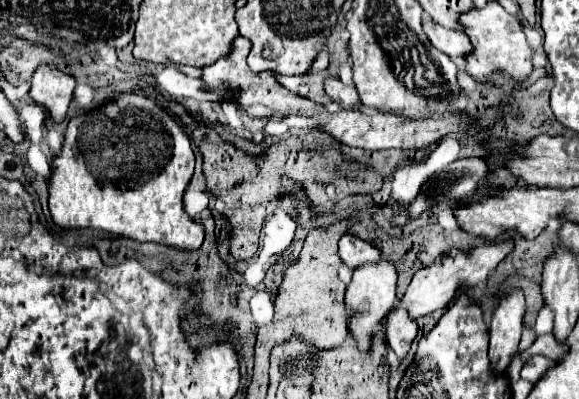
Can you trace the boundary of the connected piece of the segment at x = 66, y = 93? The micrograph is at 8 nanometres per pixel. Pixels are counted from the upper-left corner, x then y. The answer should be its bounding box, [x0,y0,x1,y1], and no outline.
[30,64,76,122]

